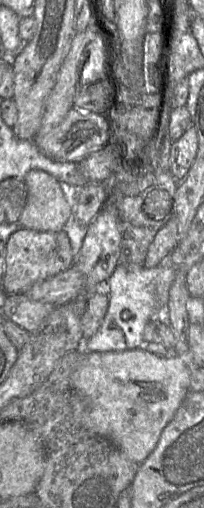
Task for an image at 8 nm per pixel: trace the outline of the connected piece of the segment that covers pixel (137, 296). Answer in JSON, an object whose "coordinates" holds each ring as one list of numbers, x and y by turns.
{"coordinates":[[118,263,106,281,109,304,103,323,91,338,83,340,81,348,88,352,119,352,143,348,156,355,167,357,169,350,166,346,143,342,143,331,150,320,156,320,160,324,168,324,171,327,168,299,177,270,177,267,167,263,154,268]]}

